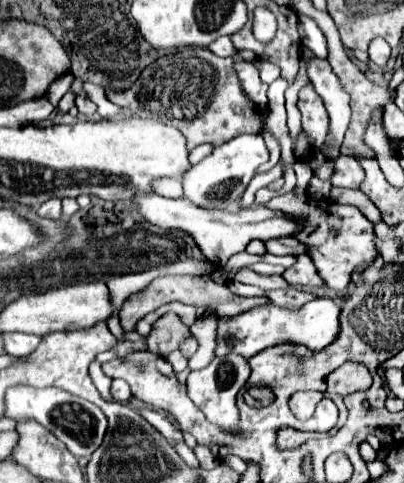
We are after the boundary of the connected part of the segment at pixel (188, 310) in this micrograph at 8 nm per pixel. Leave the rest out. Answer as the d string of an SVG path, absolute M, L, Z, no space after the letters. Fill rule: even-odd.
M171 302L165 305L162 305L157 309L156 311L151 313L151 317L145 321L145 325L143 325L143 335L147 336L149 335L151 331L151 327L153 327L153 323L159 319L159 317L162 317L166 313L177 313L179 317L181 317L181 321L187 325L187 327L191 327L195 321L197 321L197 309L193 307L193 305L185 305L181 302Z

